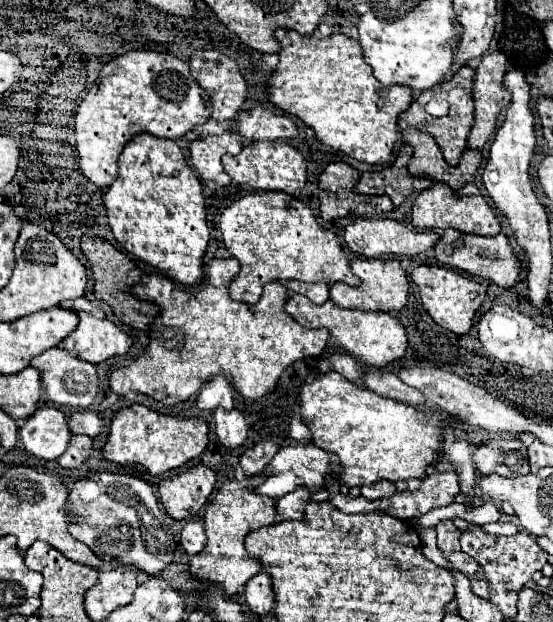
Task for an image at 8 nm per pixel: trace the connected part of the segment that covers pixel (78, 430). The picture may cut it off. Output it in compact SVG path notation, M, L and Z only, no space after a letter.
M77 411L69 417L69 429L73 435L89 435L95 437L103 429L103 419L93 411Z

